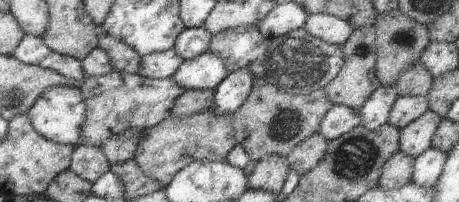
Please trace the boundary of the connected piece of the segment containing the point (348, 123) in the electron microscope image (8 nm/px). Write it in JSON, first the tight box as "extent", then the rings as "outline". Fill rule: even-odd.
{"extent":[320,105,361,141],"outline":[[[332,105],[321,122],[320,133],[328,141],[345,135],[361,124],[361,112],[344,105]]]}

